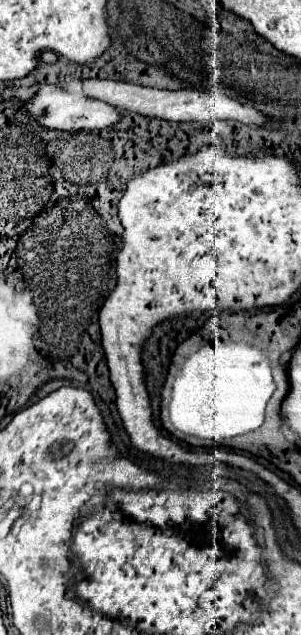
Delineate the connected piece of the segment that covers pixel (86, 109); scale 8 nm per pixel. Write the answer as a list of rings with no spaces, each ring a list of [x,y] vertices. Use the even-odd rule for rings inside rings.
[[[45,84],[45,86],[41,86],[39,94],[27,102],[25,112],[29,116],[35,116],[35,120],[45,124],[47,128],[65,130],[65,132],[107,128],[107,126],[117,124],[123,118],[123,112],[117,110],[115,106],[111,106],[111,104],[107,104],[103,100],[91,98],[87,94],[81,94],[81,92],[69,92],[61,84]]]

